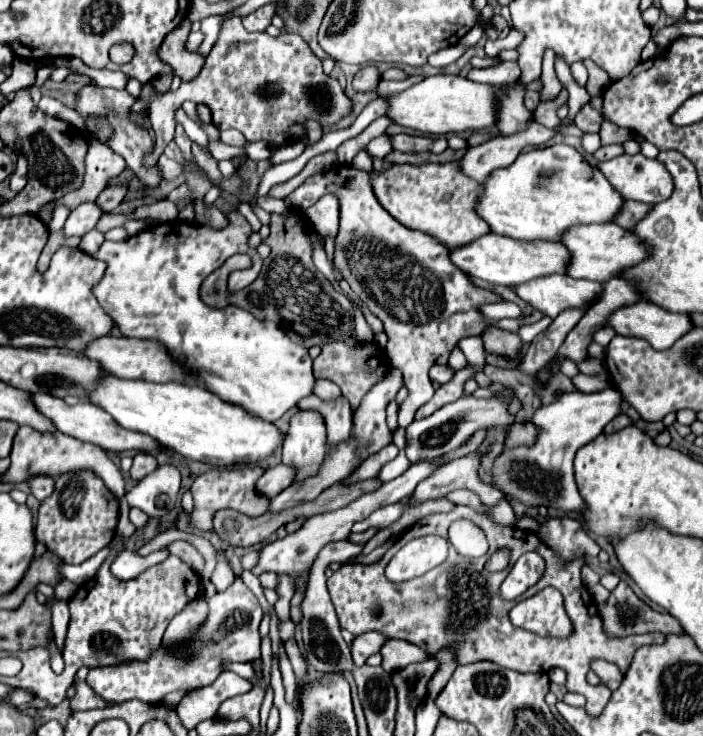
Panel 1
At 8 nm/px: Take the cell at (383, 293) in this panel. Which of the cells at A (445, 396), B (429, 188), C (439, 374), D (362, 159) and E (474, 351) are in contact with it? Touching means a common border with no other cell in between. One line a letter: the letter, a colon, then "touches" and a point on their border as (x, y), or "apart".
A: touches (423, 404)
B: touches (399, 221)
C: touches (431, 368)
D: touches (359, 168)
E: touches (466, 336)

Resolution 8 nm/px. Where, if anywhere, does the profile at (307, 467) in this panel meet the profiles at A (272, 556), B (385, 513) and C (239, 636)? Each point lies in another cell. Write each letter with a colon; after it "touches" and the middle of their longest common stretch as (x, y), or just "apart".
A: apart
B: apart
C: apart

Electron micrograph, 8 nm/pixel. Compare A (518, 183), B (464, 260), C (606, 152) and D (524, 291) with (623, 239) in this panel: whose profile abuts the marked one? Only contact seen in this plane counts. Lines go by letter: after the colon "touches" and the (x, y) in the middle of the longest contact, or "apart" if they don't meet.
A: touches (584, 224)
B: touches (569, 255)
C: apart
D: touches (585, 279)

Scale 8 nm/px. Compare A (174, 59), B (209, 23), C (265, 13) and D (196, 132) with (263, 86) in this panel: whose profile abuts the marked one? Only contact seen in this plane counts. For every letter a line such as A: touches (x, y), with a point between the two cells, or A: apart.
A: touches (199, 73)
B: touches (217, 37)
C: touches (247, 30)
D: touches (174, 114)

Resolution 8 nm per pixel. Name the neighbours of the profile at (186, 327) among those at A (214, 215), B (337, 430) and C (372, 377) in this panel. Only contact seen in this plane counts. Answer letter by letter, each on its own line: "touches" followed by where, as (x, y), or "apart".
A: touches (211, 226)
B: touches (302, 398)
C: touches (312, 369)

